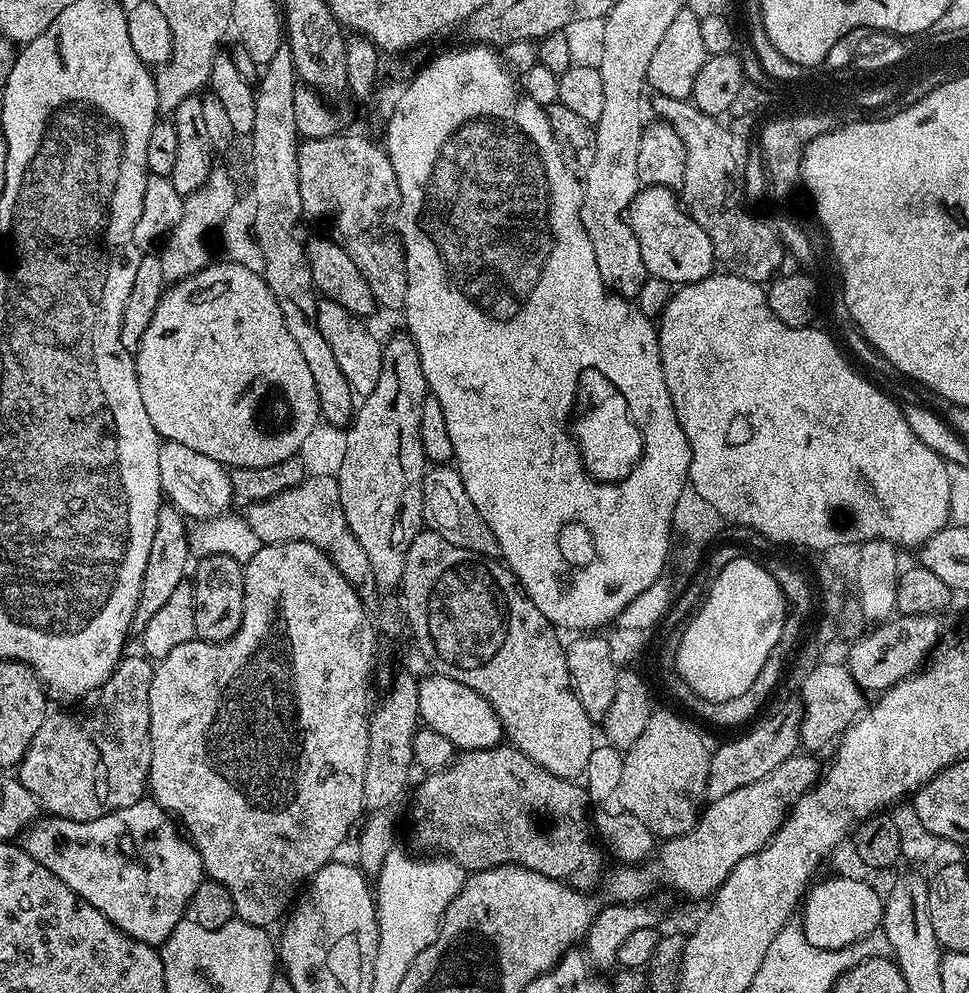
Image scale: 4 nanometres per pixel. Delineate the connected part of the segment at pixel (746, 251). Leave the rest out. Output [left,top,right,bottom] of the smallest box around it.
[650,95,786,283]

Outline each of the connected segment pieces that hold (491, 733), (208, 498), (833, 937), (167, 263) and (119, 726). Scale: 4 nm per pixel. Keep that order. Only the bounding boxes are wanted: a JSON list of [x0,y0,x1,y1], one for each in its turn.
[[418,674,505,752],[158,442,234,518],[802,876,885,950],[158,166,236,285],[18,655,153,820]]

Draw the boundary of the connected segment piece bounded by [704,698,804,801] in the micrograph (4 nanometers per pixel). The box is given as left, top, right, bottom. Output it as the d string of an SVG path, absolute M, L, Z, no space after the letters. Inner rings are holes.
M792 698L781 708L774 709L769 716L761 715L747 729L749 732L745 736L740 736L721 748L717 747L710 758L710 774L706 778L705 797L709 801L726 798L726 794L734 794L734 790L742 790L742 786L750 786L752 782L766 778L778 766L782 766L786 758L797 755L801 747L800 723L803 717L803 704L799 699Z

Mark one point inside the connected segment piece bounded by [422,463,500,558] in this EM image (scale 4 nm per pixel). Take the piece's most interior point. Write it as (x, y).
(448, 511)

